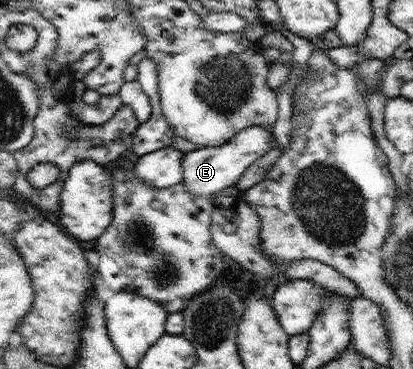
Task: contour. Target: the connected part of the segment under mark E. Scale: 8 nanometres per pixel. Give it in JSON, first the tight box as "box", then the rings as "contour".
{"box":[182,125,274,197],"contour":[[[249,125],[219,147],[203,147],[187,153],[182,160],[182,183],[192,195],[211,197],[217,192],[236,184],[252,164],[269,152],[274,141],[271,126]]]}

